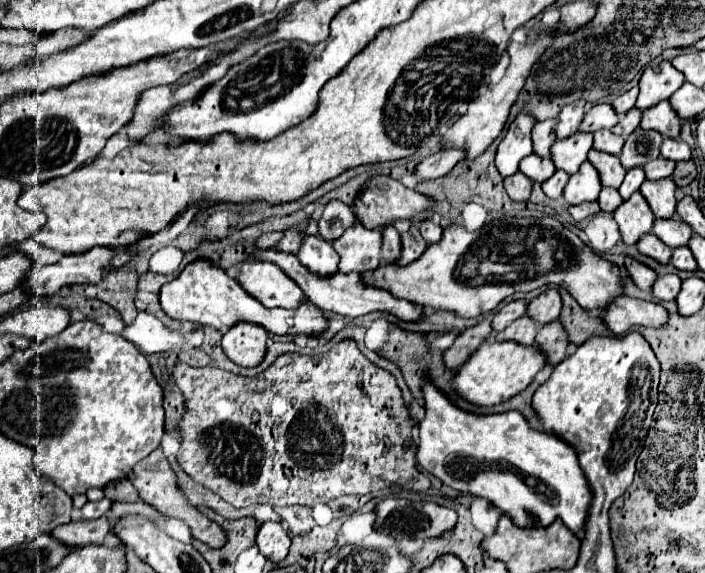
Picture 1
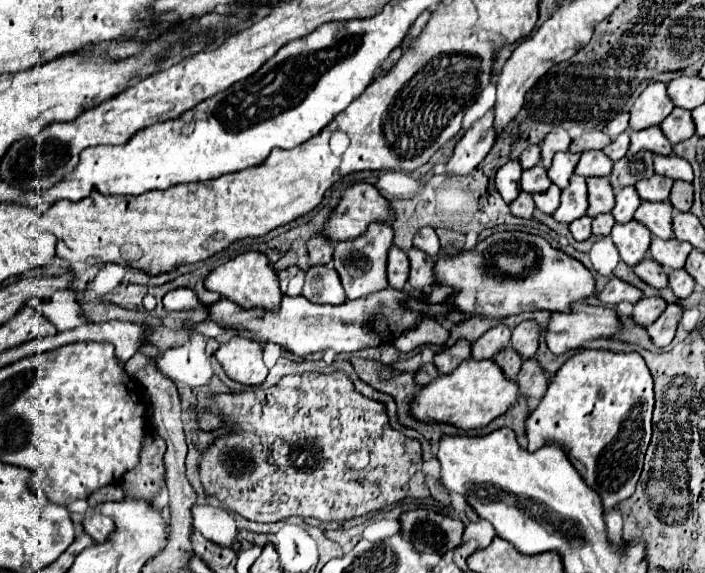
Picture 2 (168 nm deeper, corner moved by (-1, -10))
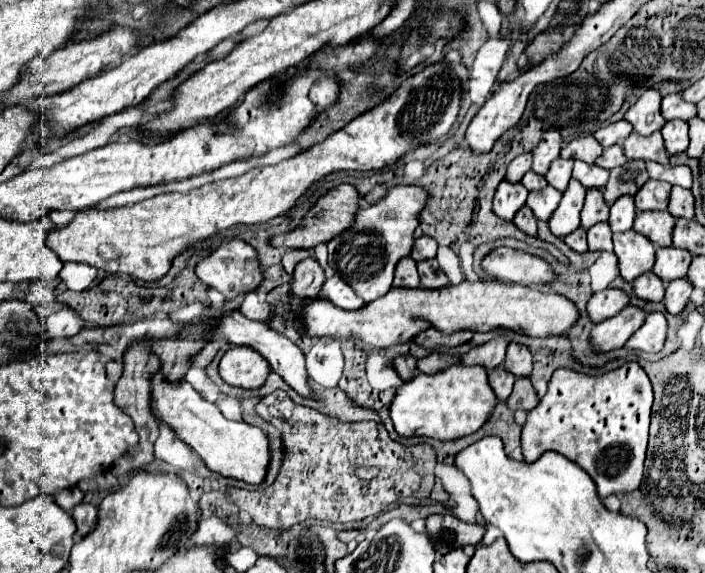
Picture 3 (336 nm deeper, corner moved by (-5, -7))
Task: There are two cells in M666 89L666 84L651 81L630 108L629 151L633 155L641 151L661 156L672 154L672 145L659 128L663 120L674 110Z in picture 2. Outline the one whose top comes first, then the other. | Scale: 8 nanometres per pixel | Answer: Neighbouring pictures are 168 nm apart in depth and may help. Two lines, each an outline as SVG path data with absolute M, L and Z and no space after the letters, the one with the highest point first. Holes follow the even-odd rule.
M651 81L636 98L629 112L630 131L640 131L651 126L660 126L674 110L673 103L666 93L667 85Z
M651 126L640 131L631 131L629 135L629 151L636 155L637 152L647 151L653 155L668 156L672 154L672 145L665 139L659 126Z

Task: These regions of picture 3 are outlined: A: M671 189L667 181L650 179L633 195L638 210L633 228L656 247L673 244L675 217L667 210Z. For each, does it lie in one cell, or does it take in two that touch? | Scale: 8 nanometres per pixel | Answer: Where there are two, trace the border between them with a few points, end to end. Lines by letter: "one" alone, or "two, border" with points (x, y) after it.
A: two, border (666, 210), (652, 210), (638, 211)

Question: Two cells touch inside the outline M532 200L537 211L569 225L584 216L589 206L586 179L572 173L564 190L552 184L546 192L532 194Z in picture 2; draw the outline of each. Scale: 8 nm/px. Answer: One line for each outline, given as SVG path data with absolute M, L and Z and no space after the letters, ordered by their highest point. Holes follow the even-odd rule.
M572 173L568 186L561 190L560 205L551 218L559 224L569 225L584 216L588 206L586 179Z
M552 184L547 188L546 192L539 192L532 194L533 204L535 204L535 209L545 215L552 217L555 210L560 205L561 198L561 188Z

